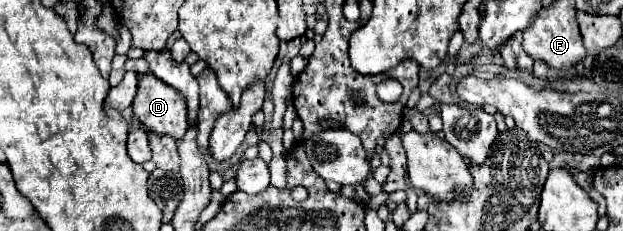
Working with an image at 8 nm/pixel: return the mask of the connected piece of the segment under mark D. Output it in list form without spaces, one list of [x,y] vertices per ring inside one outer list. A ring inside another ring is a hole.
[[[153,74],[139,78],[137,96],[133,100],[135,118],[155,134],[167,134],[173,140],[181,140],[187,132],[187,106],[179,100],[179,94],[165,82],[159,82]]]

